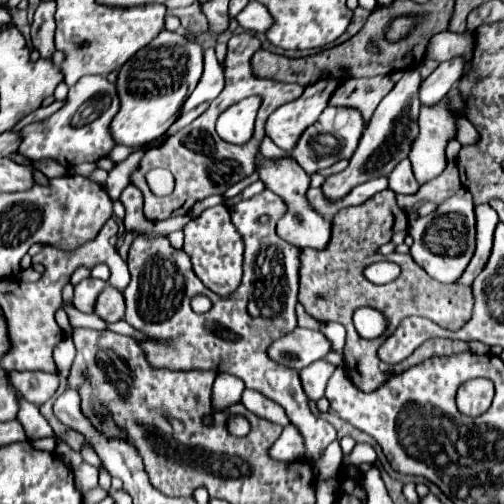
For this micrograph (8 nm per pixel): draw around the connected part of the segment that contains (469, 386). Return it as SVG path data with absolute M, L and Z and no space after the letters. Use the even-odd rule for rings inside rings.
M471 379L462 383L456 393L458 411L468 417L478 417L489 409L494 397L494 385L488 379Z

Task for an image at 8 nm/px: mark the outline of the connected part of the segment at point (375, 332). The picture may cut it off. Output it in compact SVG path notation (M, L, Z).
M360 307L354 313L354 325L356 325L356 331L360 333L360 337L364 337L364 339L378 337L386 329L384 317L378 311L370 309L370 307Z

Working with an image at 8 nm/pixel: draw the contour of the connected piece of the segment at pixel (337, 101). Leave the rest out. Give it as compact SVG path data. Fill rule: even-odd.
M370 77L348 79L340 84L330 99L330 105L336 107L356 107L364 115L364 125L368 125L368 117L378 107L382 97L394 87L390 77Z

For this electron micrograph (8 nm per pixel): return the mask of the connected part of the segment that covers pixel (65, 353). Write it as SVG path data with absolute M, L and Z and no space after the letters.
M70 335L64 336L53 351L53 358L62 378L67 379L75 355L76 348L72 337Z

